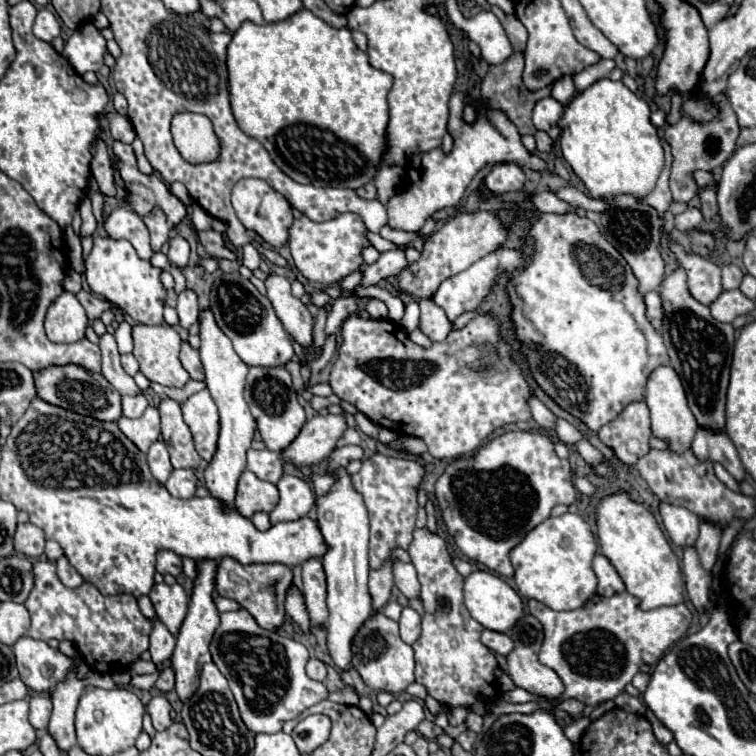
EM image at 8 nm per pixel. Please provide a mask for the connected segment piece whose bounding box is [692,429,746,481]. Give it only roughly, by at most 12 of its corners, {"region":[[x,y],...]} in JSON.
{"region":[[698,429],[692,451],[744,479],[742,461],[724,431]]}

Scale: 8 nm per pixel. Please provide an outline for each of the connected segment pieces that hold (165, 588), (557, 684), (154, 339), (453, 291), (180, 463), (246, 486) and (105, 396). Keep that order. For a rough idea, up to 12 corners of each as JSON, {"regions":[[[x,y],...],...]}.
{"regions":[[[156,583],[148,593],[158,619],[178,633],[188,609],[186,591]],[[524,613],[514,641],[508,675],[534,695],[558,697],[560,677],[538,661],[542,623]],[[134,325],[140,371],[164,387],[190,379],[170,325]],[[498,249],[446,279],[434,299],[454,321],[476,311],[500,271],[524,263]],[[180,403],[158,405],[162,437],[174,469],[198,467],[200,455]],[[244,471],[238,481],[236,509],[252,519],[278,503],[276,485]],[[80,365],[34,373],[50,405],[118,421],[120,393]]]}

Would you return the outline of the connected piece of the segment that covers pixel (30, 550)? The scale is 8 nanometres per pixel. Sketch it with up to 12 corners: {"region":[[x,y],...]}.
{"region":[[20,523],[14,549],[26,557],[44,553],[44,533]]}

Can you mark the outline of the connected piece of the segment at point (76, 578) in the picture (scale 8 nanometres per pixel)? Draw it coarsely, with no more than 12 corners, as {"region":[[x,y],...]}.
{"region":[[66,557],[56,561],[58,577],[66,587],[84,583]]}

